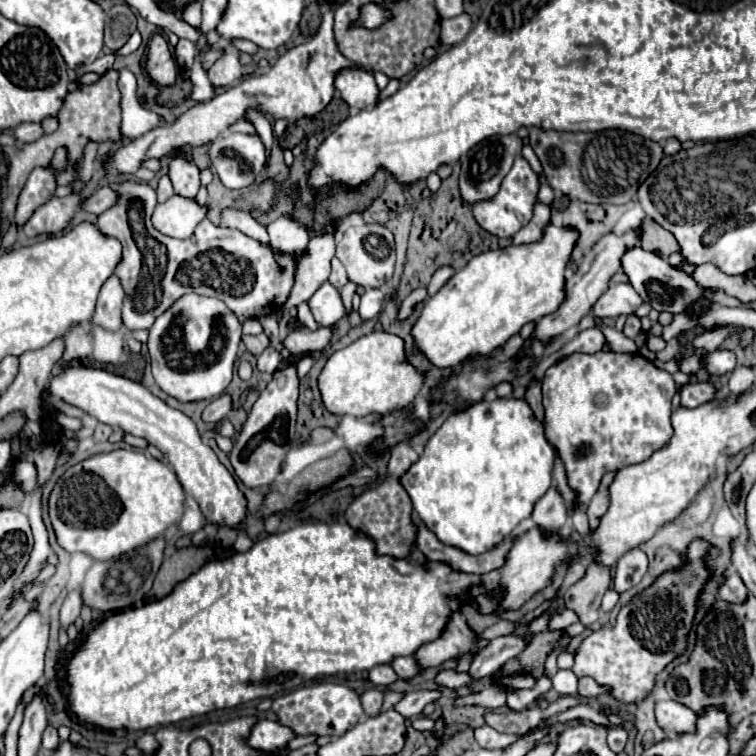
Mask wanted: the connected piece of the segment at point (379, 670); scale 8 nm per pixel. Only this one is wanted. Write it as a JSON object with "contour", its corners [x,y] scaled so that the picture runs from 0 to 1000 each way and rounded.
{"contour":[[[499,880],[499,882],[493,882],[491,888],[488,888],[488,901],[493,903],[493,906],[507,906],[507,909],[512,909],[512,906],[517,906],[517,903],[522,903],[528,896],[525,896],[525,890],[517,885],[517,880]]]}

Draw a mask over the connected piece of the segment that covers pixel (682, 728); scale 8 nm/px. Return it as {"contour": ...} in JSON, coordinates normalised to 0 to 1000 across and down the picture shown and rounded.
{"contour":[[[890,925],[869,927],[866,946],[869,946],[872,962],[885,975],[896,975],[898,970],[919,970],[922,946],[911,935],[901,933],[901,930],[890,927]]]}

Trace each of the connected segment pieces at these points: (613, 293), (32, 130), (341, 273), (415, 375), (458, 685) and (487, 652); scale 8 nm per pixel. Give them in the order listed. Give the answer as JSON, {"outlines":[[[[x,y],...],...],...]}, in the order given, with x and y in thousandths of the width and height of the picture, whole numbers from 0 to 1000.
{"outlines":[[[[816,374],[816,377],[806,377],[803,388],[798,388],[790,396],[790,401],[784,403],[784,414],[792,422],[795,419],[832,417],[848,401],[851,401],[851,396],[845,393],[845,388],[840,388],[840,382],[835,380],[835,374]]],[[[28,163],[20,168],[20,184],[28,189],[44,189],[57,179],[52,163]]],[[[446,340],[438,343],[438,366],[435,372],[443,377],[443,380],[454,380],[462,369],[459,369],[459,361],[456,361],[456,353],[451,351],[451,345]]],[[[496,438],[456,462],[443,464],[419,499],[430,541],[440,549],[483,552],[491,546],[520,546],[538,538],[560,509],[560,493],[538,480],[533,451],[525,443]]],[[[602,885],[583,888],[575,901],[581,909],[591,909],[591,911],[620,911],[620,906],[626,903],[620,890],[604,890]]],[[[673,840],[673,843],[657,843],[652,845],[639,861],[634,861],[634,866],[626,872],[623,877],[623,896],[636,898],[649,893],[652,888],[657,888],[665,877],[671,877],[673,872],[684,869],[692,858],[697,856],[694,843],[687,840]]]]}

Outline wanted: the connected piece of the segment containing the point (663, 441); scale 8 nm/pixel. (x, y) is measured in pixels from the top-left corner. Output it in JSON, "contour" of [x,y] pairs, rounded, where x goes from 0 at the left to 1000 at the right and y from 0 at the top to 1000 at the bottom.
{"contour":[[[755,467],[745,478],[729,483],[718,496],[718,538],[721,538],[721,581],[737,597],[750,626],[750,642],[761,649],[761,671],[753,679],[753,694],[776,708],[776,671],[792,647],[795,631],[806,623],[819,623],[829,615],[851,612],[861,599],[877,594],[888,581],[888,528],[893,504],[882,491],[869,488],[851,470],[824,467]]]}

